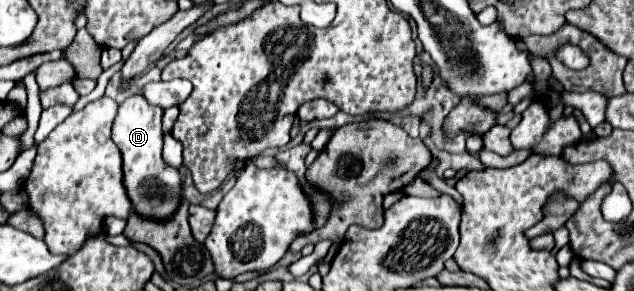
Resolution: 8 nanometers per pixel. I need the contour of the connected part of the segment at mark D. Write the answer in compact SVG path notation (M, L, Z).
M135 94L135 96L129 96L119 106L119 114L113 124L113 142L123 154L123 184L125 184L125 192L133 204L133 212L137 212L139 216L145 216L145 218L153 218L153 220L169 220L169 216L173 212L177 212L177 208L181 206L181 198L183 198L179 170L169 166L161 156L161 152L163 152L161 116L163 116L161 108L149 106L141 94Z

